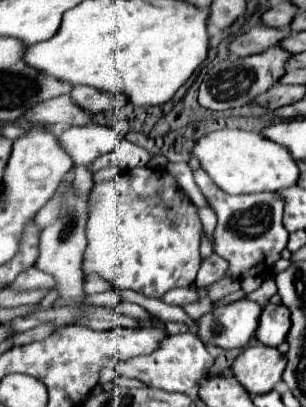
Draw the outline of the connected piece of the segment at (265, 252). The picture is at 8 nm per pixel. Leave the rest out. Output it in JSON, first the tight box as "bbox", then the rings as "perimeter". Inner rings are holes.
{"bbox":[194,170,288,278],"perimeter":[[[194,170],[194,182],[210,202],[218,222],[214,230],[214,254],[222,256],[228,262],[226,276],[228,278],[242,278],[248,274],[262,274],[272,270],[272,266],[280,260],[280,252],[288,244],[288,232],[282,224],[282,210],[284,202],[276,192],[262,192],[262,194],[240,194],[228,196],[216,188],[216,184],[206,176],[204,170]]]}

